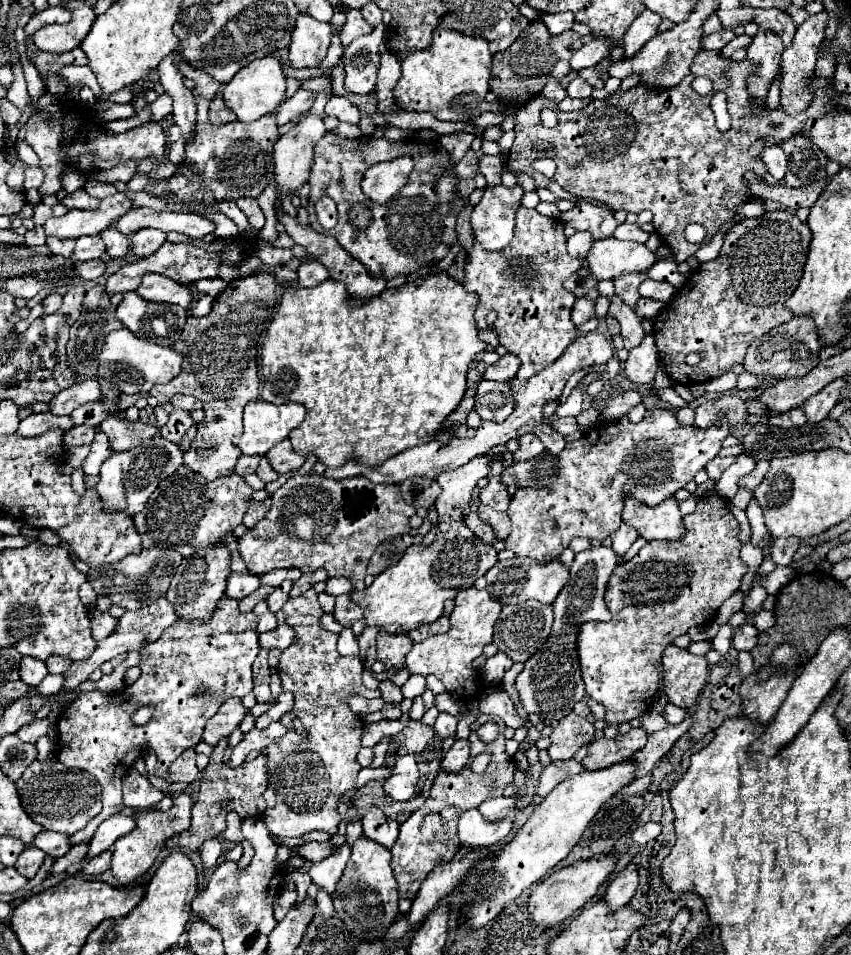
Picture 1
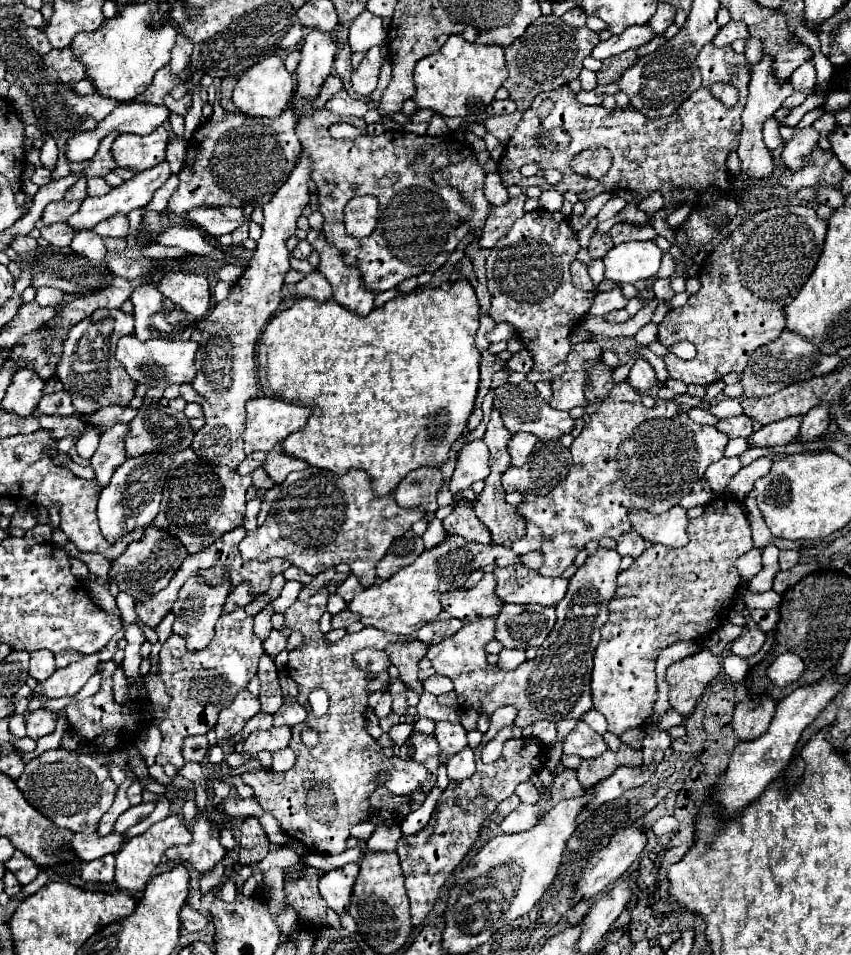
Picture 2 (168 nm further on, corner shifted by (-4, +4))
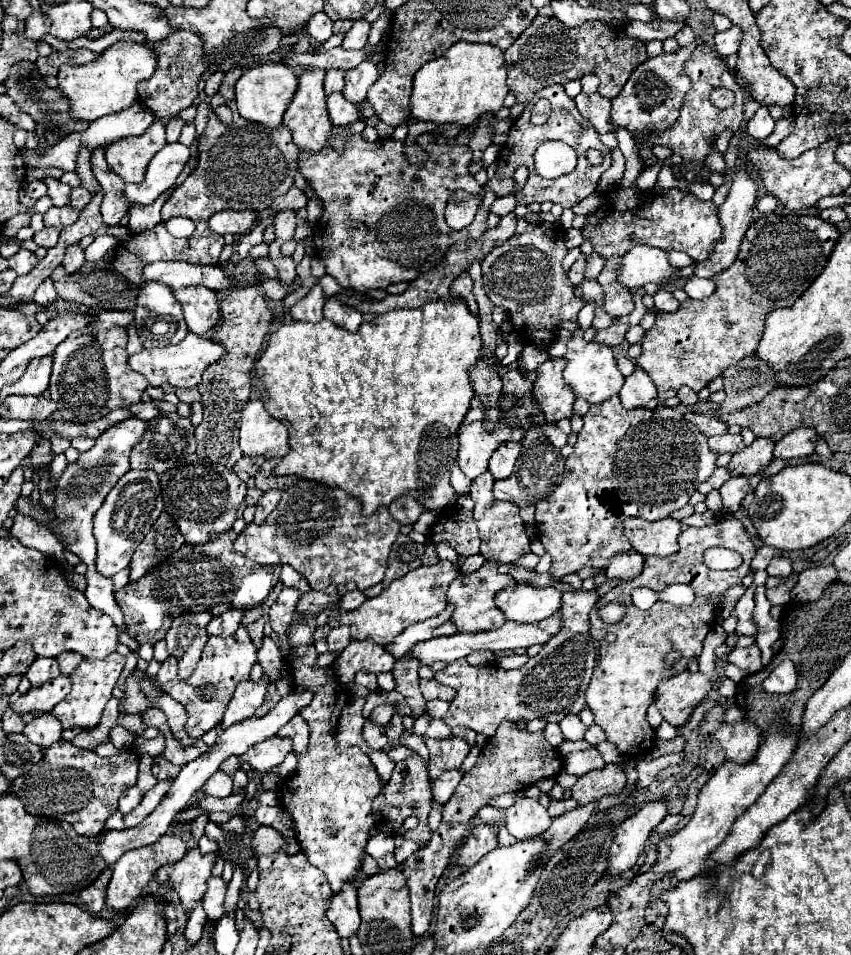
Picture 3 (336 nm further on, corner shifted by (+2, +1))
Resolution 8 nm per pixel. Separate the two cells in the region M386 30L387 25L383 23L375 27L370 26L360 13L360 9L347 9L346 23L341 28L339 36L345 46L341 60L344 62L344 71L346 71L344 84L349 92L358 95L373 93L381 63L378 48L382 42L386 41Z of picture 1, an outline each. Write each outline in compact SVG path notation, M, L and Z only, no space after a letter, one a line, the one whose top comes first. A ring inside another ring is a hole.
M347 9L347 19L344 27L339 32L340 41L343 46L349 46L355 38L370 34L373 32L374 27L368 24L367 20L363 18L360 9Z
M381 23L373 32L355 38L345 47L341 60L346 71L344 84L349 92L358 95L373 93L381 63L378 48L386 41L386 30L387 25Z

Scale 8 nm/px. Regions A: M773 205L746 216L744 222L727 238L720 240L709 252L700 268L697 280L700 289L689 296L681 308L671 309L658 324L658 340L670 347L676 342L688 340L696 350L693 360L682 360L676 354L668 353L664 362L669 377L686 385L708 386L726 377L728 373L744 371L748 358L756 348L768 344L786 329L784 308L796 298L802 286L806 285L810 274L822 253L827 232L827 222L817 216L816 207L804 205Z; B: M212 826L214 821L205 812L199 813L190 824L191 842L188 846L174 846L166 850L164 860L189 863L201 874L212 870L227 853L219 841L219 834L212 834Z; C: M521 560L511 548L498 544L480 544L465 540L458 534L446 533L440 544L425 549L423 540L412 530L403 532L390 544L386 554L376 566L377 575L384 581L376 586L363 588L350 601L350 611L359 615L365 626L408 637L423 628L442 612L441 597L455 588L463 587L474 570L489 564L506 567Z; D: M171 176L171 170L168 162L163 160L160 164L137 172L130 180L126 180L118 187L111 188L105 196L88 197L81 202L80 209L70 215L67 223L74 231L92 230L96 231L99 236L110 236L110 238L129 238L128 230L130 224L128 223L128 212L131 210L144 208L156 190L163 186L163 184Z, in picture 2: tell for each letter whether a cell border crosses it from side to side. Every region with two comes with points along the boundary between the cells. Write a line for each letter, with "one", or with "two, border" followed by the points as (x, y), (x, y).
A: one
B: one
C: two, border (424, 548), (411, 563), (400, 567), (383, 580)
D: two, border (126, 215), (111, 215), (100, 221), (93, 228), (94, 230)

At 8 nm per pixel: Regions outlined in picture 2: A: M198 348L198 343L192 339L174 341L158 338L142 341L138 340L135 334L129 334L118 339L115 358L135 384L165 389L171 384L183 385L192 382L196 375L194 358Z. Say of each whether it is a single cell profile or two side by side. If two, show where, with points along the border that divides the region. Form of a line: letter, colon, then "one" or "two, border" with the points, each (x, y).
A: one

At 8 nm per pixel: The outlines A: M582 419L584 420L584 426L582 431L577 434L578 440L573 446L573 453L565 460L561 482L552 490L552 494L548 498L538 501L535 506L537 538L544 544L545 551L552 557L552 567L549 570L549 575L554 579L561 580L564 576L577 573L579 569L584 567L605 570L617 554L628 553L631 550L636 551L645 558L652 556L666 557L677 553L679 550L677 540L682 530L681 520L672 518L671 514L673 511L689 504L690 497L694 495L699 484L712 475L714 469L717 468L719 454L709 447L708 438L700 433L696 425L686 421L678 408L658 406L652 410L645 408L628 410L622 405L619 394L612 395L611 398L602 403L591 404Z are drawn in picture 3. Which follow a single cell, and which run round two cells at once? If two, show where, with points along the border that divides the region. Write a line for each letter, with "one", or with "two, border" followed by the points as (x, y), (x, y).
A: two, border (670, 516), (653, 521), (637, 516), (628, 516), (622, 522), (622, 529), (632, 549)

